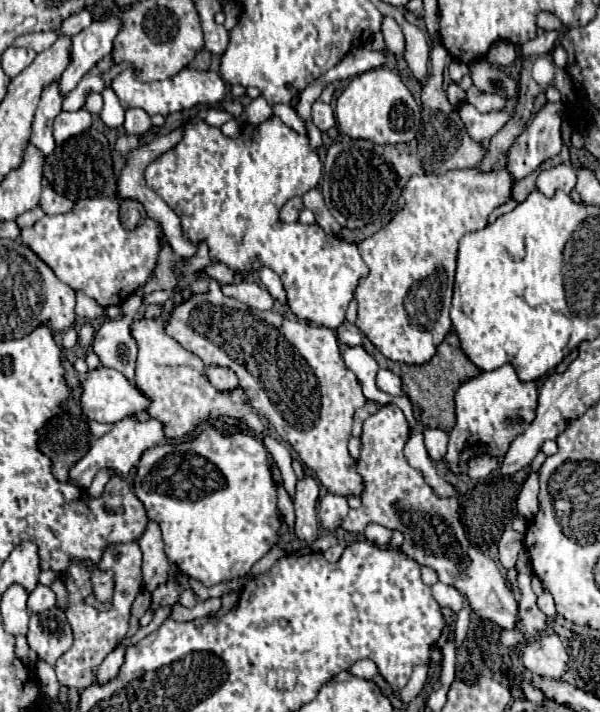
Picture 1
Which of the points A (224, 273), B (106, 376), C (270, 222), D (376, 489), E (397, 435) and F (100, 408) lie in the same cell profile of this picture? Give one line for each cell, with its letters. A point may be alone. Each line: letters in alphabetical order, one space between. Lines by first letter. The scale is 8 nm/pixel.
A
B F
C
D E

